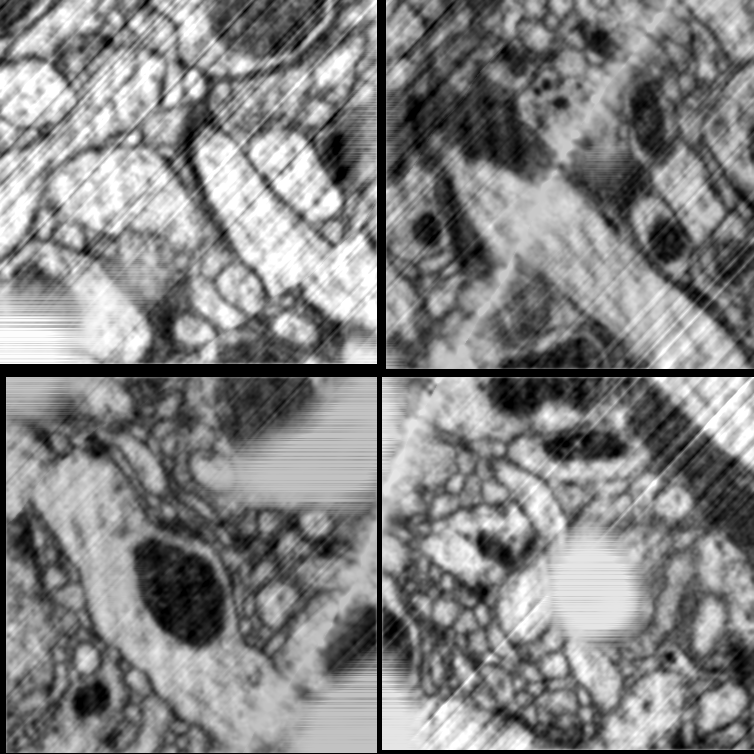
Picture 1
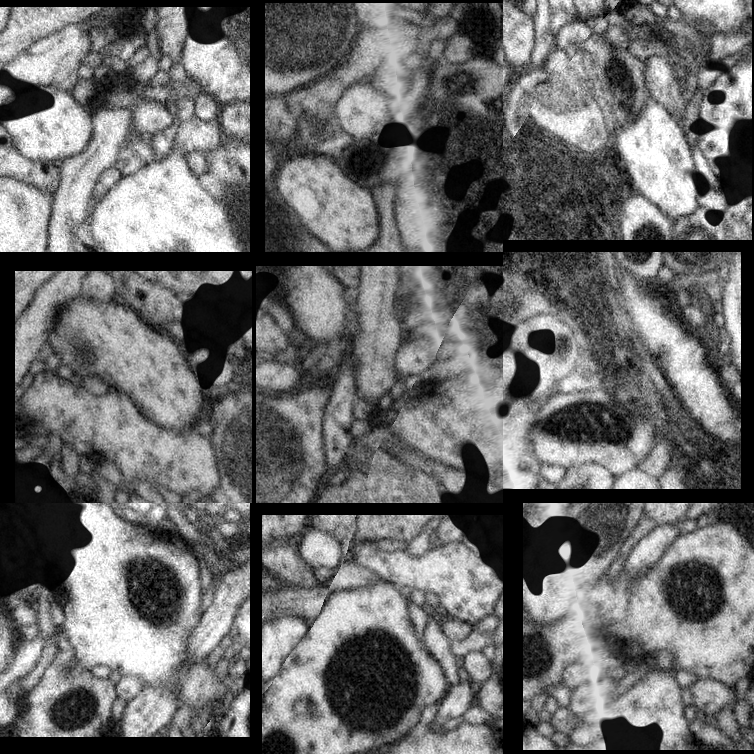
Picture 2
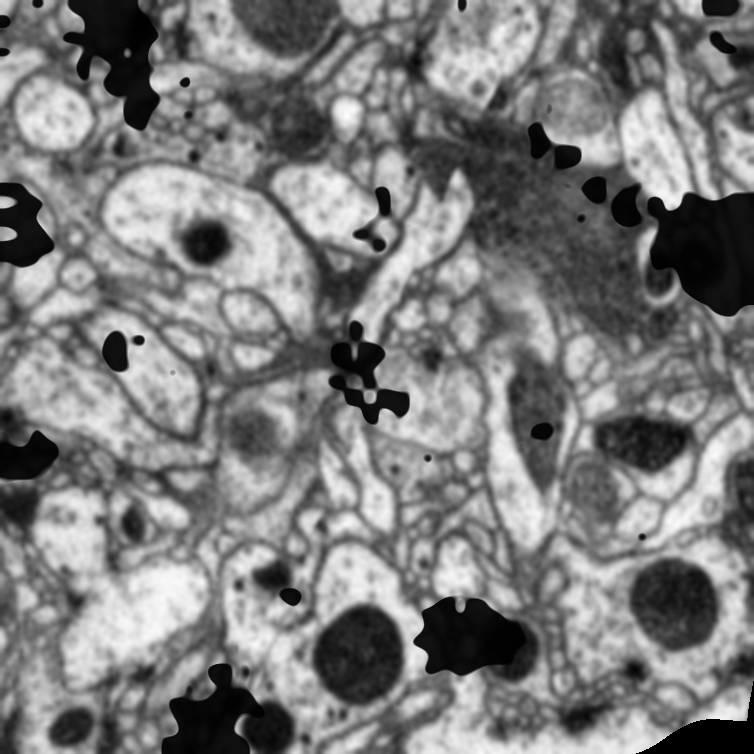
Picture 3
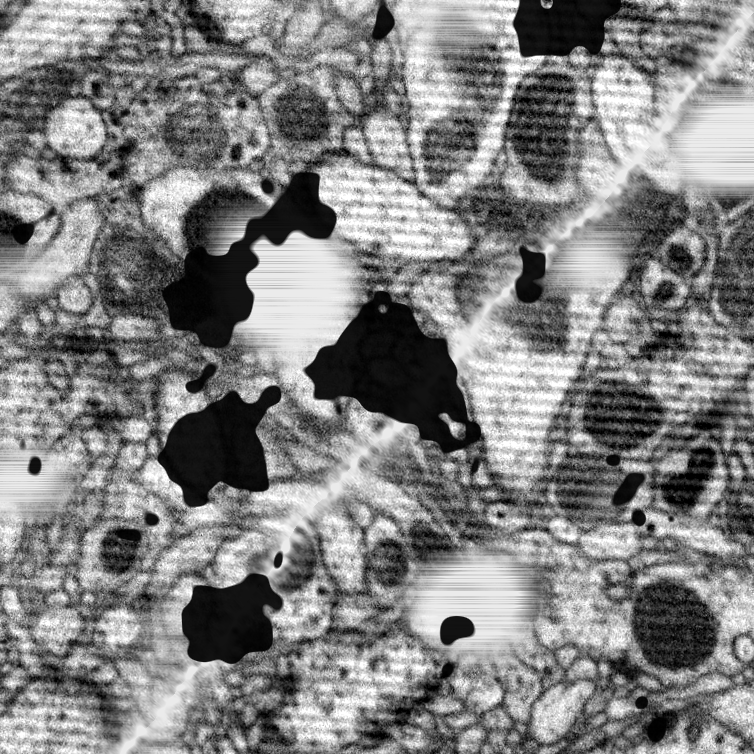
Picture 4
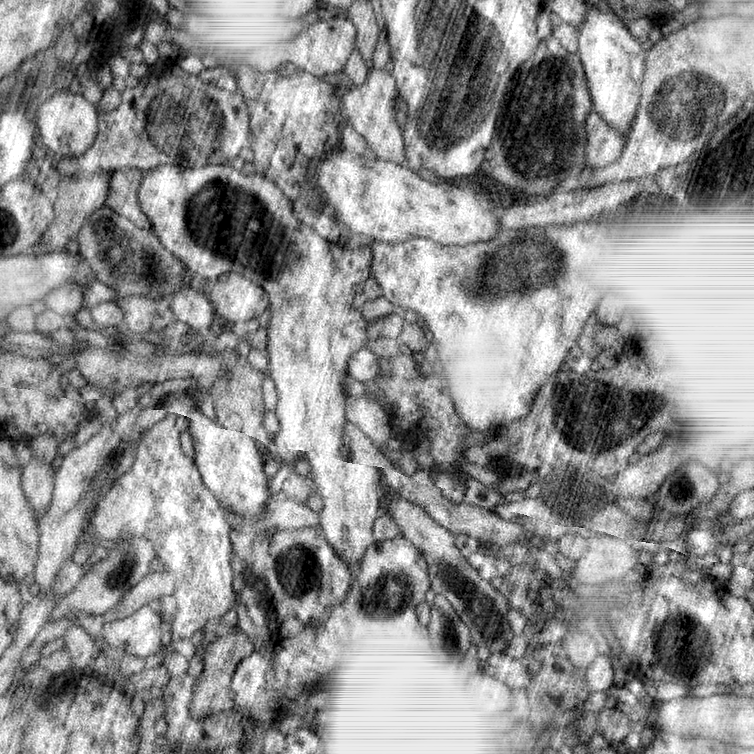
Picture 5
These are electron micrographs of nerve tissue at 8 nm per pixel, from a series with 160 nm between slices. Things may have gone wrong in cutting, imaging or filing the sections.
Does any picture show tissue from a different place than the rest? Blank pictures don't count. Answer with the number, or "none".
none

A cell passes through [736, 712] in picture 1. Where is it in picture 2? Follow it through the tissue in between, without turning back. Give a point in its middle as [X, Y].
[707, 695]

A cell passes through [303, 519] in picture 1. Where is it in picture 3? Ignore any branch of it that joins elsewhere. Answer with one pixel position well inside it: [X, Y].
[339, 491]

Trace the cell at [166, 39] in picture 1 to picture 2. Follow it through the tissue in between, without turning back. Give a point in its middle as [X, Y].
[175, 17]

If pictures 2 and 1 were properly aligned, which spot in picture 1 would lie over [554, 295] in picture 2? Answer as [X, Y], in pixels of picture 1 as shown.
[586, 305]

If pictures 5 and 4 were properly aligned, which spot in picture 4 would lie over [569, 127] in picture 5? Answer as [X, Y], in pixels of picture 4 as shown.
[577, 138]

